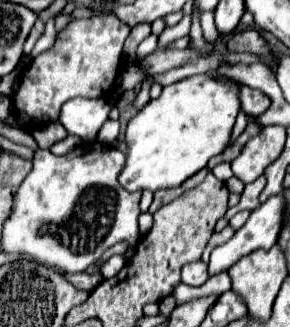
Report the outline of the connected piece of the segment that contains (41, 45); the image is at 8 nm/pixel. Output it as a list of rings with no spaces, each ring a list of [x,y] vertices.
[[[54,18],[49,19],[45,24],[45,31],[39,38],[31,52],[31,57],[35,58],[42,52],[48,50],[54,44],[56,39],[57,31],[55,29]]]

